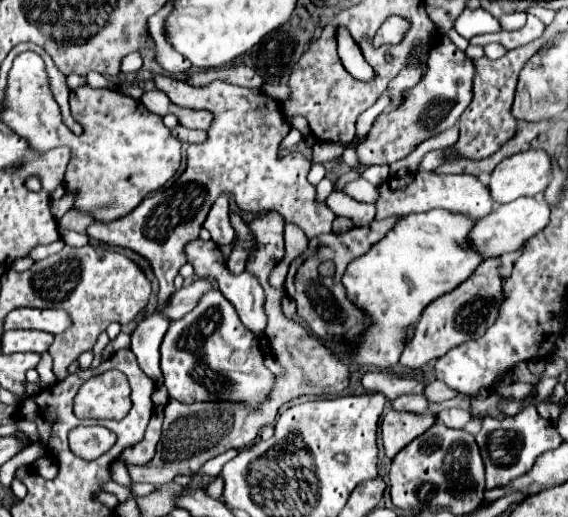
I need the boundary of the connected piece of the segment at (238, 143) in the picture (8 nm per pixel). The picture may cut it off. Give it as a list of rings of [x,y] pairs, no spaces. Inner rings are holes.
[[[158,75],[154,83],[175,104],[212,113],[212,125],[206,131],[208,139],[186,149],[186,169],[170,187],[146,197],[140,207],[124,215],[124,219],[90,225],[88,235],[106,245],[132,249],[150,261],[154,275],[160,281],[156,311],[162,311],[168,305],[172,291],[176,291],[174,277],[186,263],[184,247],[198,237],[210,207],[222,193],[232,195],[238,209],[244,213],[262,215],[276,211],[282,215],[284,223],[300,227],[308,239],[332,231],[336,215],[326,203],[316,203],[316,189],[306,179],[312,163],[304,155],[278,155],[278,145],[290,131],[288,117],[278,99],[262,89],[238,87],[224,81],[194,87],[186,81]]]

